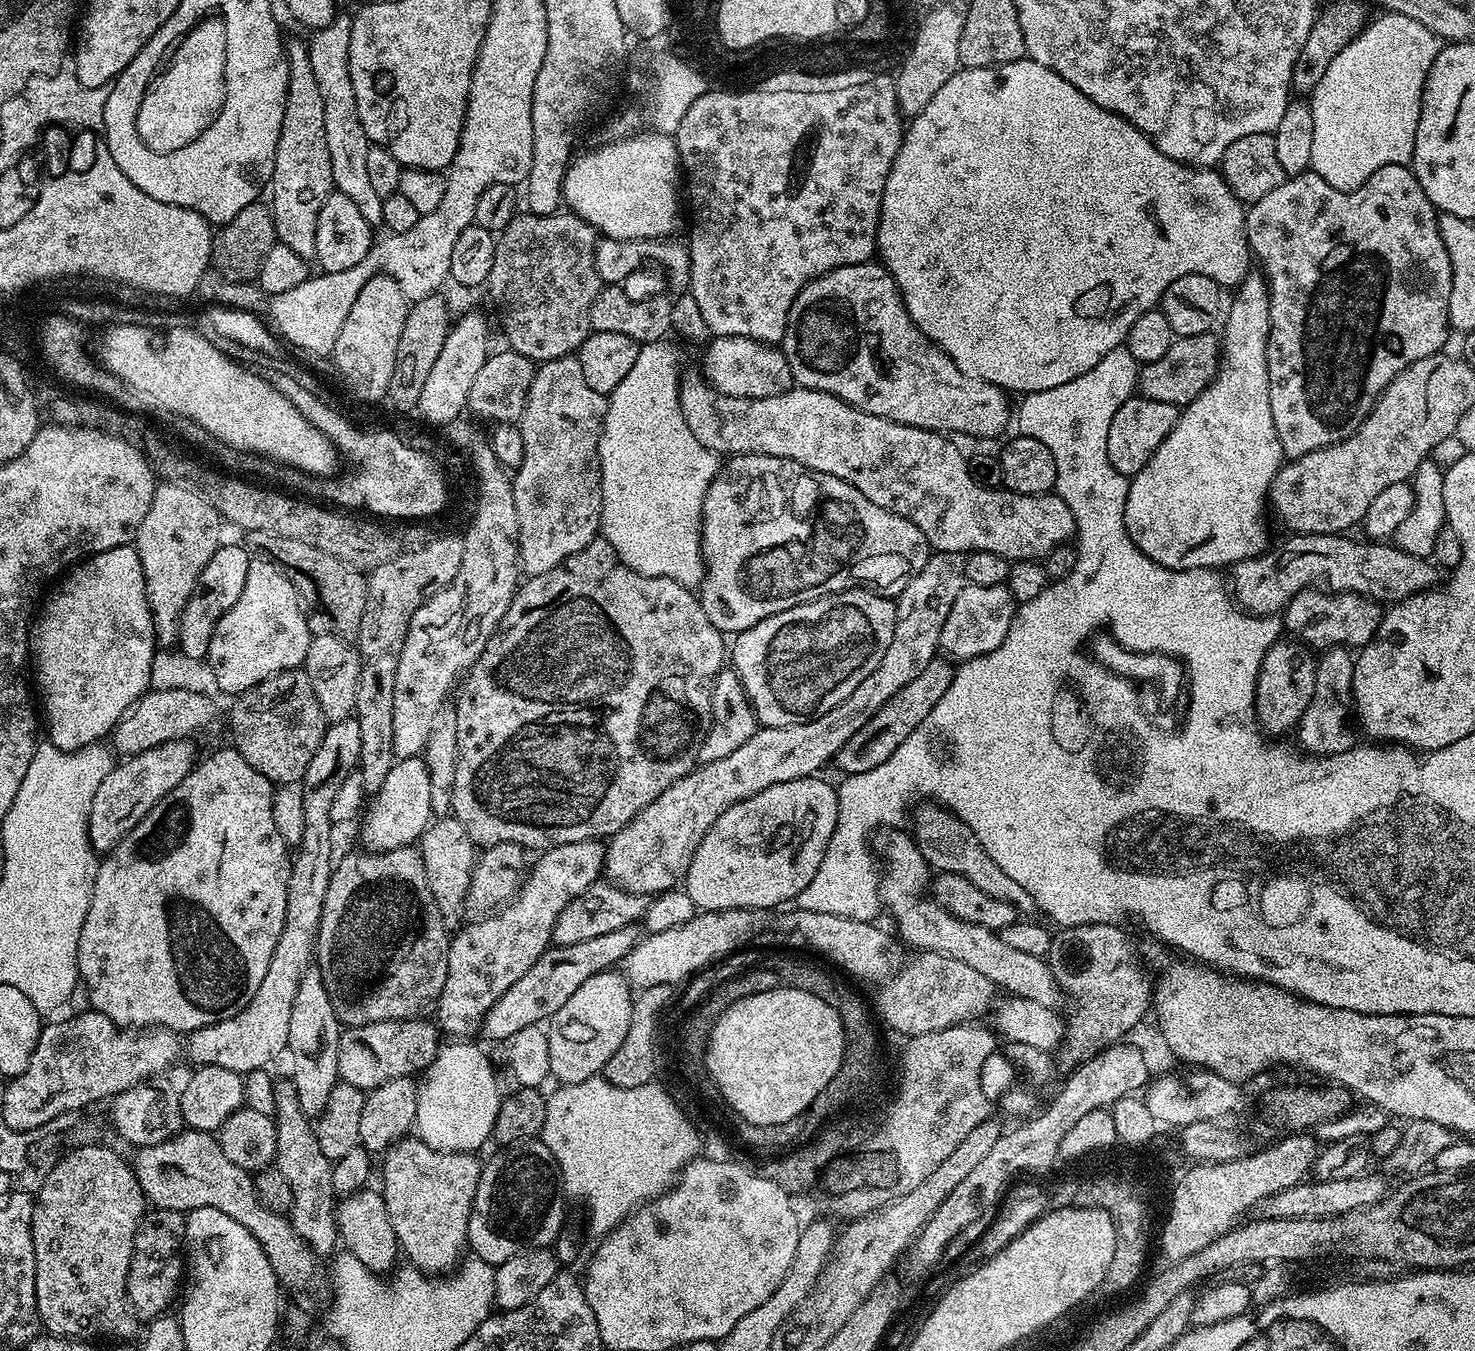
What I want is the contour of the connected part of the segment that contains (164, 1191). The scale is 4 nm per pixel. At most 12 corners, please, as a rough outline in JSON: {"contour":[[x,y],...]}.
{"contour":[[211,1132],[135,1153],[149,1205],[210,1206],[242,1222],[285,1289],[320,1280],[321,1257]]}

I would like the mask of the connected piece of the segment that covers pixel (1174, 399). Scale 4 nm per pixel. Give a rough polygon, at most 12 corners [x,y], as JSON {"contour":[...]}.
{"contour":[[1212,332],[1173,339],[1139,369],[1139,395],[1189,404],[1216,375]]}

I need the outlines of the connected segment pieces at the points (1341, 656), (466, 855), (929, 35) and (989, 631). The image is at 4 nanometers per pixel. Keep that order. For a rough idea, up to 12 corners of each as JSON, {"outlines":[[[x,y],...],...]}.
{"outlines":[[[1319,653],[1298,725],[1307,755],[1353,747],[1353,653]],[[449,814],[420,835],[430,894],[455,929],[477,845]],[[964,12],[922,16],[894,76],[911,118],[961,67]],[[965,583],[939,651],[956,662],[1002,646],[1018,601]]]}

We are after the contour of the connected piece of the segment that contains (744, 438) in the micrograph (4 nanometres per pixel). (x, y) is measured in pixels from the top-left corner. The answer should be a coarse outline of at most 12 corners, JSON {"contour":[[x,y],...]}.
{"contour":[[680,377],[711,452],[790,458],[918,526],[929,549],[1043,561],[1055,494],[972,477],[955,439],[793,386]]}

